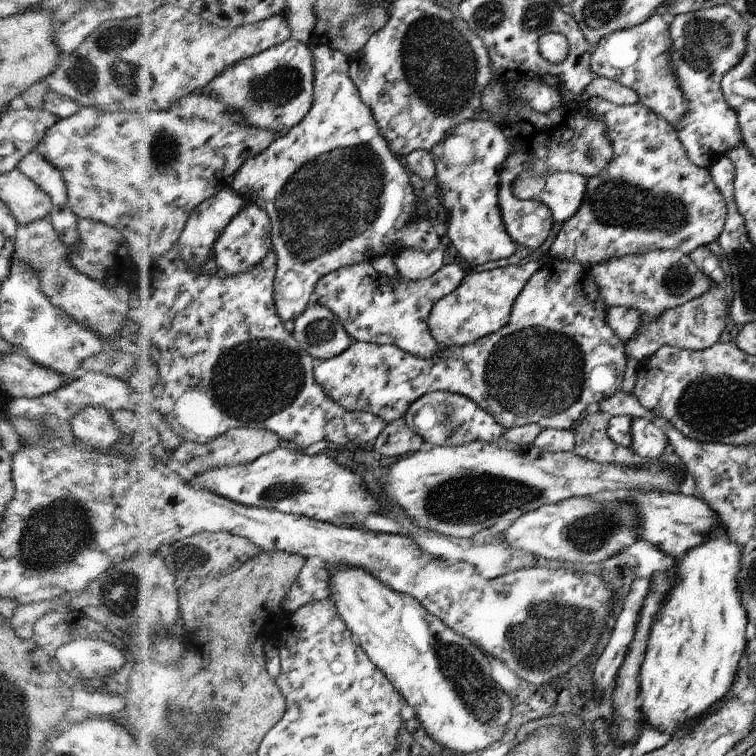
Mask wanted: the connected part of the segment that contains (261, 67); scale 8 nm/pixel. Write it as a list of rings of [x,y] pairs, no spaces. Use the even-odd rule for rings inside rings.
[[[293,37],[263,54],[234,64],[204,91],[220,96],[236,112],[244,112],[252,126],[286,135],[311,115],[316,98],[316,72],[315,50]]]

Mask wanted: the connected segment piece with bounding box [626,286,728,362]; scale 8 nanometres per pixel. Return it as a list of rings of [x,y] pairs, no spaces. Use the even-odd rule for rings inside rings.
[[[714,286],[699,299],[693,299],[680,307],[666,311],[651,324],[640,326],[637,334],[626,342],[627,358],[640,362],[655,355],[664,345],[690,351],[704,351],[720,340],[726,328],[726,316],[728,316],[726,296],[720,290],[720,286]]]

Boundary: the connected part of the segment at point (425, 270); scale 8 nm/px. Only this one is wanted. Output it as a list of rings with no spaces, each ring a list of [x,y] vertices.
[[[402,249],[394,255],[395,268],[399,277],[410,281],[422,281],[431,278],[444,266],[444,249],[437,249],[430,253],[415,249]]]

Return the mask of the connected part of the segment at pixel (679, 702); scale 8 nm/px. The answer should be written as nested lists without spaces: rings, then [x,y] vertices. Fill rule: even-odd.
[[[724,526],[717,527],[711,538],[700,547],[678,556],[676,588],[664,596],[664,602],[650,626],[644,661],[640,666],[639,705],[646,728],[674,734],[682,726],[706,714],[730,690],[738,662],[746,650],[746,610],[740,592],[739,574],[743,568],[743,546],[732,541]]]

